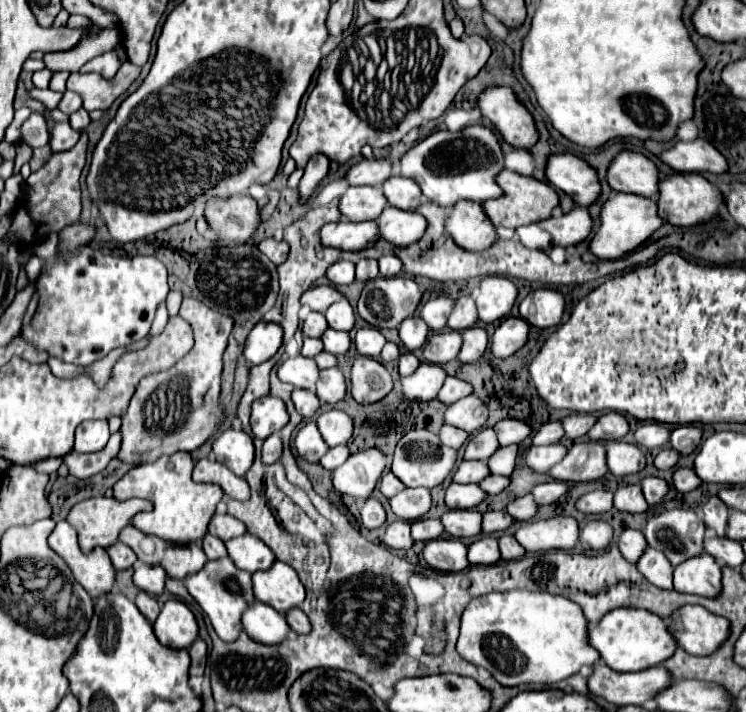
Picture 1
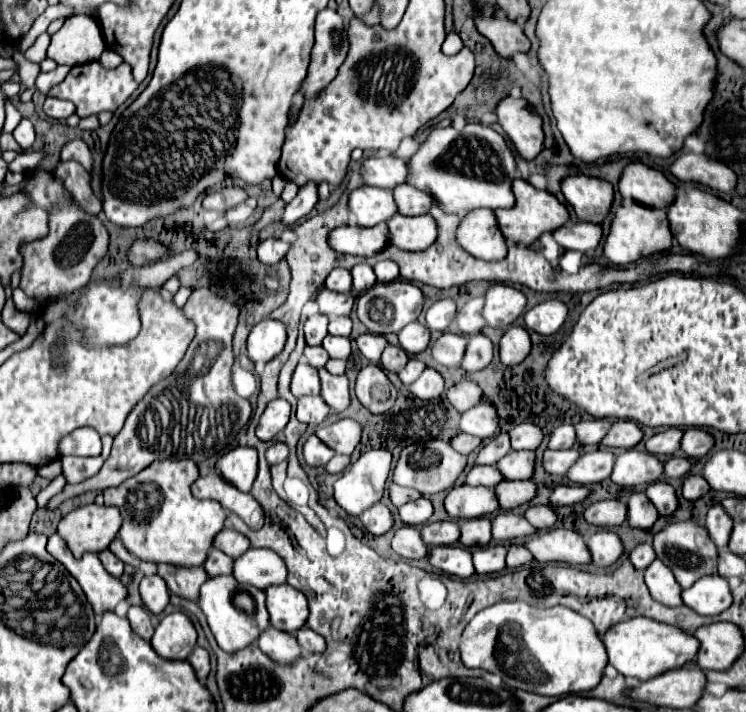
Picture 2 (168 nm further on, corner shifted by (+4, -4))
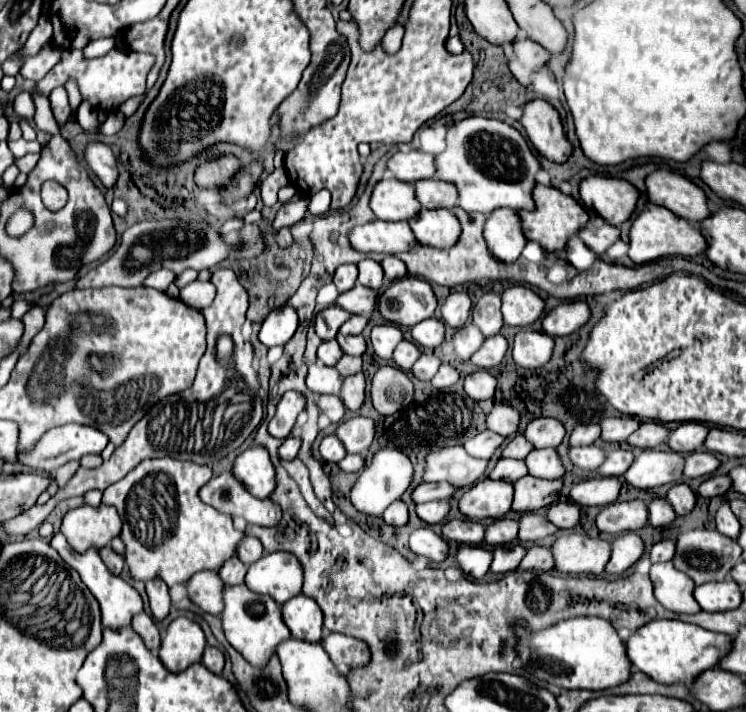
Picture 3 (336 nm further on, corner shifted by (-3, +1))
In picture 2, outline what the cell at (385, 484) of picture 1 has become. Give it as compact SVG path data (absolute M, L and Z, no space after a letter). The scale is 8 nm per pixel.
M390 483L390 487L388 487L388 493L390 493L390 501L392 501L396 507L404 505L404 503L406 503L406 501L410 501L410 499L416 499L416 497L420 497L420 493L416 493L414 489L400 487L400 485L396 485L396 483Z

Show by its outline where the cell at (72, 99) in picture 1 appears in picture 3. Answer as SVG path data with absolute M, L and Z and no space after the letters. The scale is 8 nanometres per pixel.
M55 88L51 94L49 94L49 102L51 102L51 110L53 110L53 116L57 120L59 126L63 126L69 116L71 116L71 106L69 106L69 100L67 100L67 92L65 88Z

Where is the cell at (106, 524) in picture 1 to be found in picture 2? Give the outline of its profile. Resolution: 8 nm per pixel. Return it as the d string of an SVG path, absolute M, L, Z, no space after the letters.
M84 505L62 517L58 533L66 539L74 557L82 557L86 551L100 553L108 549L110 541L118 535L122 515L118 507Z

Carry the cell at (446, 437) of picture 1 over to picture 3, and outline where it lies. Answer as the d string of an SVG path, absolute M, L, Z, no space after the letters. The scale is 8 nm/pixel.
M485 430L485 432L473 436L471 440L467 440L467 444L463 444L463 446L465 446L465 450L467 450L471 456L489 460L489 458L493 456L493 452L495 452L503 442L505 442L503 436L499 436L499 434L491 432L491 430Z

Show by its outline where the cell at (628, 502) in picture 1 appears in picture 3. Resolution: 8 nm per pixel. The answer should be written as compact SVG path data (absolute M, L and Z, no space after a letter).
M657 498L649 504L649 524L651 526L669 526L677 518L671 504L663 498Z

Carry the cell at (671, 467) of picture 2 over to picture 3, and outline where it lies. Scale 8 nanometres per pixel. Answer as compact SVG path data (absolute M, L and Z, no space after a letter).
M693 452L685 456L685 478L711 476L719 468L719 460L711 452Z

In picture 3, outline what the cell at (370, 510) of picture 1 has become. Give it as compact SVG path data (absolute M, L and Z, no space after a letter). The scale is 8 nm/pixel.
M403 500L393 502L393 504L385 510L383 518L385 518L385 522L387 522L387 524L391 524L391 526L405 526L405 524L407 524L407 520L409 520L407 504L405 504Z

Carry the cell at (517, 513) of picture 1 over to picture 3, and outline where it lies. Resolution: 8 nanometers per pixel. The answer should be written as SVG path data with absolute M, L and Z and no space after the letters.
M557 502L549 506L547 518L557 526L557 528L575 528L581 518L581 508L573 502Z

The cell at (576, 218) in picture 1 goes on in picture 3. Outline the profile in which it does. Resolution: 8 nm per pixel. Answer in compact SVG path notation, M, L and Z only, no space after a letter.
M600 217L591 218L585 228L579 232L579 238L597 254L601 256L611 244L621 238L621 230L606 223Z

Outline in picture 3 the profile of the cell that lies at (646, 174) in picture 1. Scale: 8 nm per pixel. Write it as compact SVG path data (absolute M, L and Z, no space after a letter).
M655 170L647 176L645 184L649 200L657 206L669 208L679 218L697 224L703 218L711 216L705 192L693 182L689 182L685 176L667 170Z

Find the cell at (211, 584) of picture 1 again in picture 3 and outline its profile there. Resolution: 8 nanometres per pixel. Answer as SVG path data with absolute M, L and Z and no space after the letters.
M245 584L241 586L225 586L225 610L221 614L223 620L223 630L225 636L229 640L229 644L241 652L241 656L255 668L265 668L271 660L271 656L275 654L277 646L291 638L289 628L283 622L281 616L281 608L275 606L273 600L269 600L269 596L259 596L255 592L251 592Z

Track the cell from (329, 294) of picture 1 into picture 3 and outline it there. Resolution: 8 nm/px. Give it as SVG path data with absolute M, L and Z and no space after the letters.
M357 284L349 292L339 294L337 304L341 308L345 308L349 314L371 316L373 310L375 310L375 306L377 306L377 292L371 290L371 288L363 288L361 284Z

